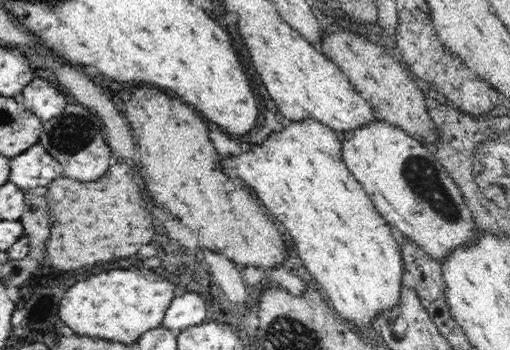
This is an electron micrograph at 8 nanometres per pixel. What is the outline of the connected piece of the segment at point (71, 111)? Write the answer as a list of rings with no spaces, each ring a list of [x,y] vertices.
[[[69,105],[57,116],[43,122],[45,129],[38,142],[62,165],[63,174],[77,181],[95,181],[109,169],[110,145],[106,141],[105,125],[91,109]]]

